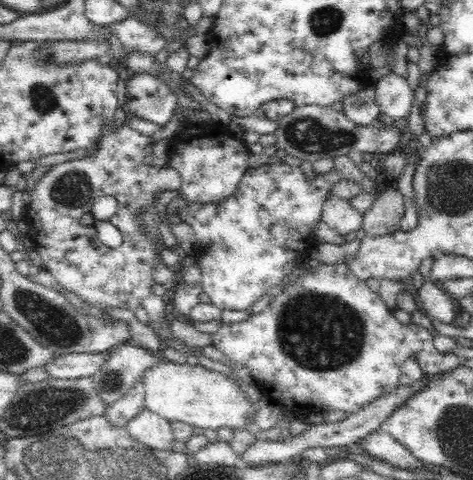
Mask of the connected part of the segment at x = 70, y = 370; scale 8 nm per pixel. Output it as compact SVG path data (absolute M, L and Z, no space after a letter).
M113 350L106 352L74 352L58 356L48 367L49 378L85 378L94 377L109 362Z

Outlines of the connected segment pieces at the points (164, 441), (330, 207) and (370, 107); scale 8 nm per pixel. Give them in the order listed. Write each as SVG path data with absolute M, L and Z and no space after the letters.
M146 407L125 424L131 438L158 451L170 451L175 440L169 420Z
M328 192L323 202L322 220L340 234L360 230L362 213L352 206L350 200L342 199Z
M373 84L363 86L344 100L344 113L346 117L358 126L368 126L377 123L380 114L375 99L375 87Z

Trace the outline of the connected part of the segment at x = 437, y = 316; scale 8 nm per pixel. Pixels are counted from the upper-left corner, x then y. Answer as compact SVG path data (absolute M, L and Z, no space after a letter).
M430 278L424 279L419 289L419 296L423 302L428 317L442 324L454 324L454 306L450 302L450 295L443 290L440 284L434 283Z

